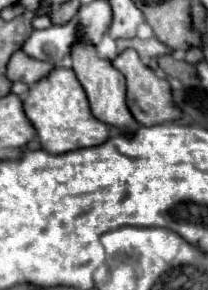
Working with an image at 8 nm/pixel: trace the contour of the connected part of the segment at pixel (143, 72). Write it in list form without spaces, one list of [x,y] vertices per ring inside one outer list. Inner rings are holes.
[[[126,49],[120,53],[114,61],[114,67],[126,77],[126,89],[128,89],[128,109],[132,117],[142,125],[158,125],[166,121],[178,121],[182,117],[182,111],[172,101],[172,87],[168,79],[160,79],[150,67],[146,67],[138,53],[134,49]]]

